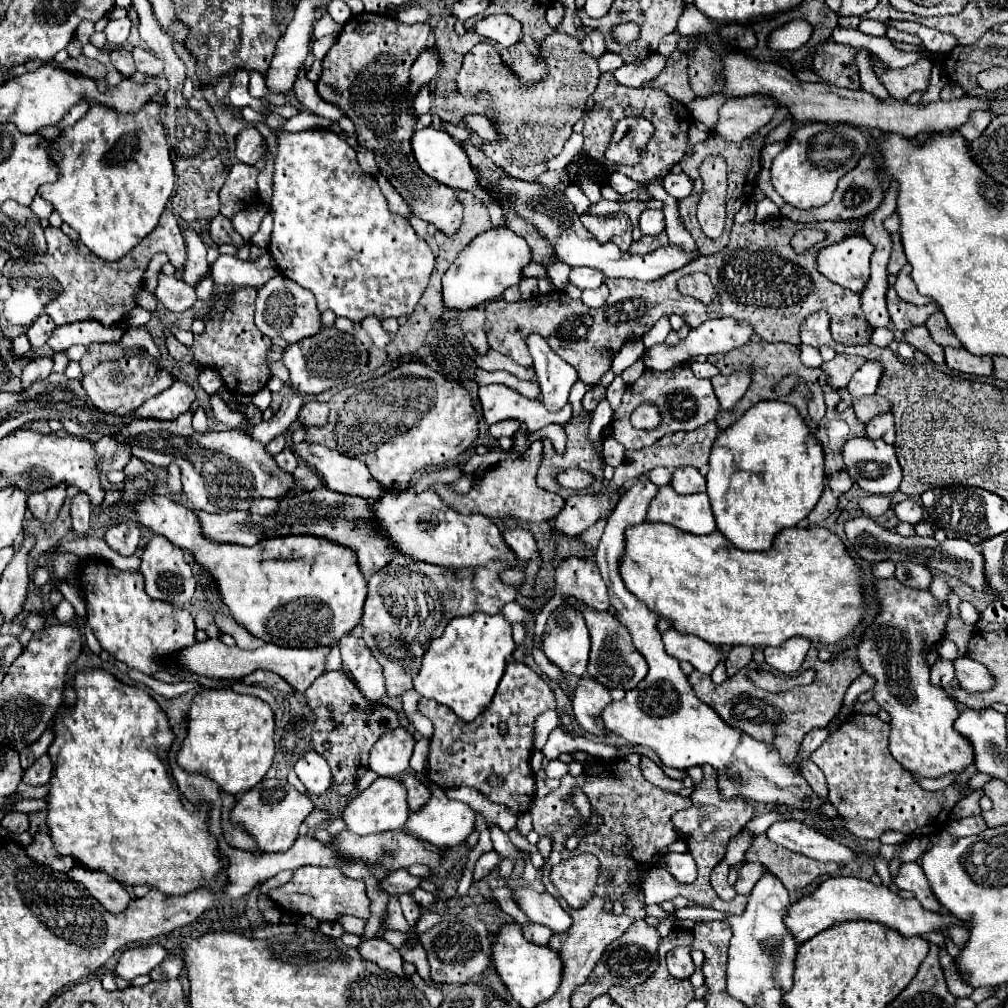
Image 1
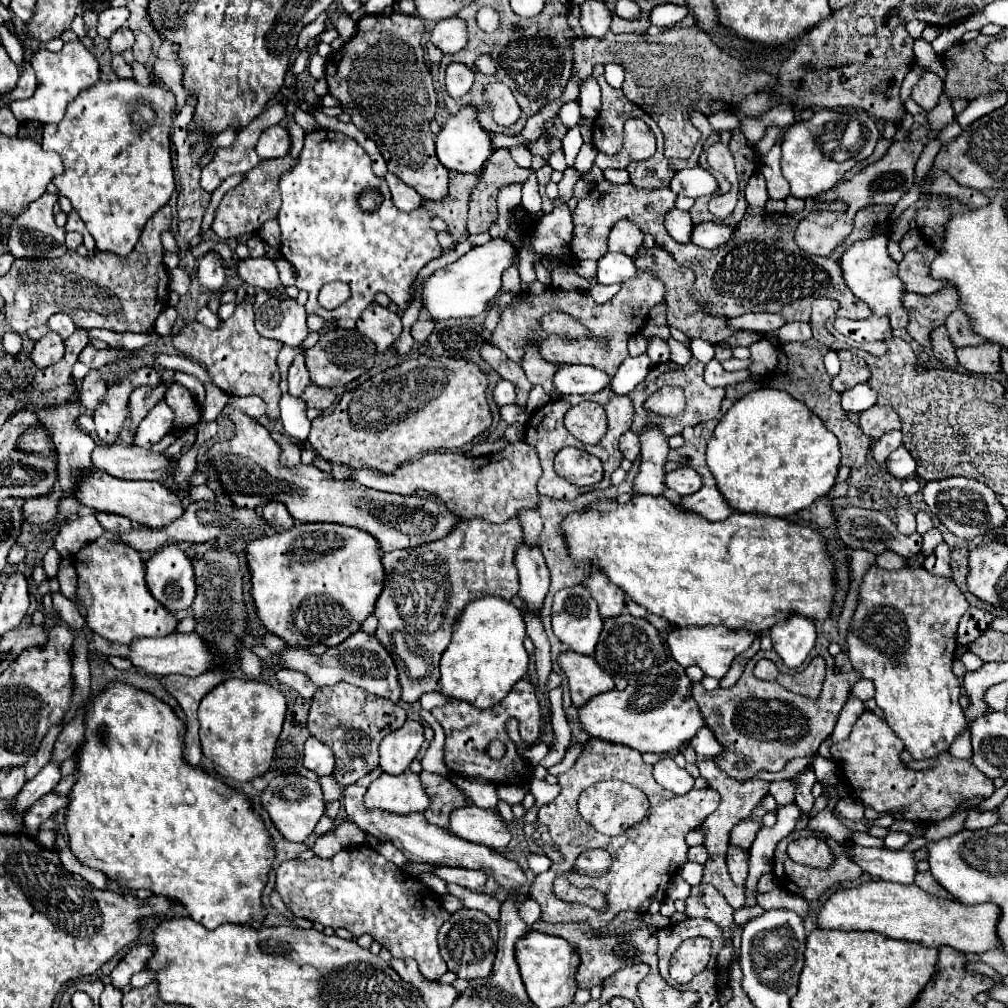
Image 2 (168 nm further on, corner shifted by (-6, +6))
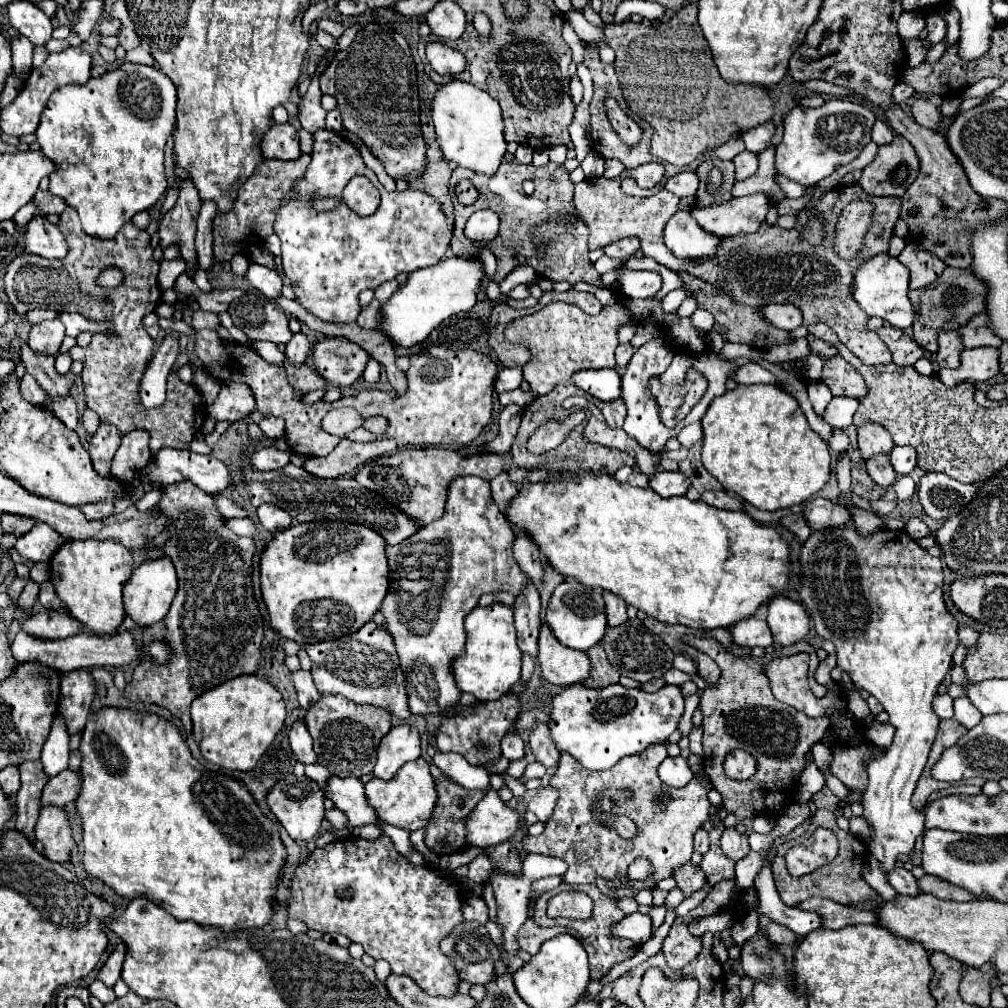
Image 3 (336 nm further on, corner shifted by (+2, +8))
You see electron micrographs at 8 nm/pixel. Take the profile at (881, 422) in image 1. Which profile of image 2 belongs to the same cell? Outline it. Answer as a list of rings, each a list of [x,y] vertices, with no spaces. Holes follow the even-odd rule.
[[[889,431],[887,435],[883,435],[881,439],[877,439],[877,441],[873,443],[871,453],[873,453],[873,459],[879,463],[879,467],[881,467],[881,463],[885,463],[887,455],[889,455],[893,449],[897,449],[899,445],[901,445],[901,431]]]

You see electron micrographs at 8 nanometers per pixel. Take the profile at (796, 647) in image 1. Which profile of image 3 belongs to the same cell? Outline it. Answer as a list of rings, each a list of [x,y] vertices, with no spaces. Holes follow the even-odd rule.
[[[777,595],[769,601],[767,623],[775,643],[783,647],[805,639],[809,633],[809,615],[805,607],[785,595]]]

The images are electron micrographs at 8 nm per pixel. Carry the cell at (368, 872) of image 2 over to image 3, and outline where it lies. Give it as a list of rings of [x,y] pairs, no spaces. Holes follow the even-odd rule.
[[[381,835],[375,841],[361,837],[347,837],[325,847],[317,847],[307,861],[299,865],[293,879],[293,899],[289,919],[301,919],[309,929],[321,933],[341,933],[353,943],[361,943],[365,953],[373,959],[385,959],[393,975],[411,977],[427,995],[453,997],[459,987],[459,973],[449,957],[441,953],[439,943],[463,921],[463,899],[459,897],[459,883],[453,877],[443,877],[437,869],[427,865],[413,865],[407,857],[395,851],[393,841]]]

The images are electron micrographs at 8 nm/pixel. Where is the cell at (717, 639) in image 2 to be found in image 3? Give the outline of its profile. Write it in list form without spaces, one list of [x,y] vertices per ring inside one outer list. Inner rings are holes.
[[[749,617],[749,621],[739,621],[737,625],[733,625],[731,635],[737,645],[745,645],[745,647],[759,645],[767,649],[773,645],[773,637],[767,627],[767,621],[757,617]]]

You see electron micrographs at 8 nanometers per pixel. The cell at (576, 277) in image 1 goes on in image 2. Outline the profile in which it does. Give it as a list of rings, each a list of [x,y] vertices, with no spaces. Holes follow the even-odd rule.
[[[607,253],[597,261],[597,281],[601,285],[611,285],[611,283],[625,283],[627,279],[635,277],[637,267],[631,257],[621,255],[621,253]]]

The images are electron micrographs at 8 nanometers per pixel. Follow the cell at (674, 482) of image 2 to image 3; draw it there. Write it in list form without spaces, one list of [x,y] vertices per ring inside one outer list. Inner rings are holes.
[[[657,471],[651,475],[649,487],[661,497],[677,497],[687,493],[689,479],[681,471]]]

